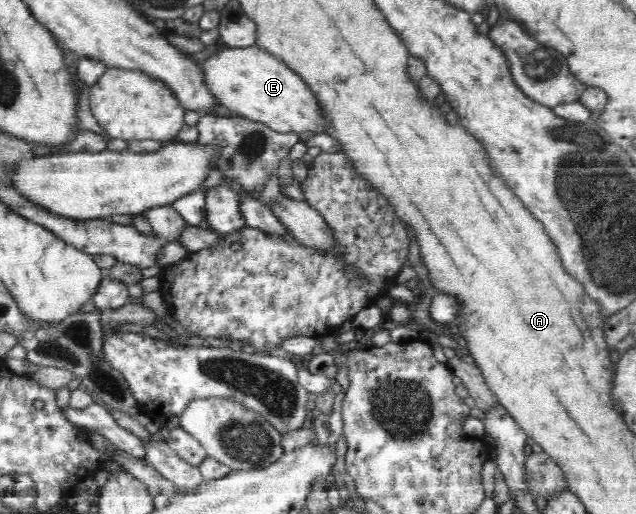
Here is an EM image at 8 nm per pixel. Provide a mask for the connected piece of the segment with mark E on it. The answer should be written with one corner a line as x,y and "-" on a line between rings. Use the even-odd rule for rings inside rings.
258,45
243,48
226,47
226,49
214,53
212,57
208,57
202,63
202,76
205,87
215,97
215,101
228,107
238,116
262,122
270,129
280,133
296,132
298,135
304,131
310,131
314,135
327,133
325,117
307,83
295,70
290,69
282,60
261,49

